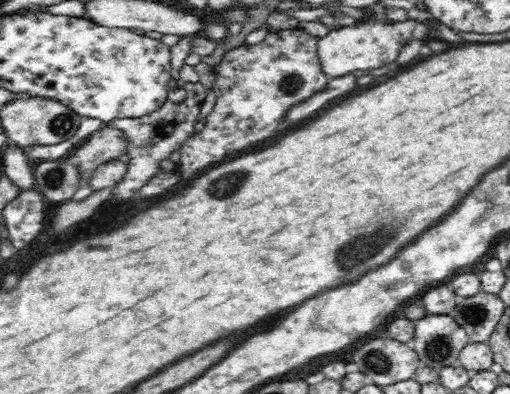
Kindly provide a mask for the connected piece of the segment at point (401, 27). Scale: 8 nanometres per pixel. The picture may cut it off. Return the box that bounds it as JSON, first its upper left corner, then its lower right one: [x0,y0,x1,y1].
[317,17,416,78]

